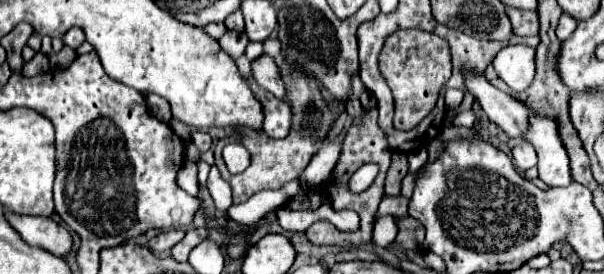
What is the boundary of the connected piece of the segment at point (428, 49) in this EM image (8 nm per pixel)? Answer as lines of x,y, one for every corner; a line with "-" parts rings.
400,30
390,34
378,56
378,66
394,94
394,102
396,102
394,126
400,130
412,130
434,110
442,86
452,76
448,42
424,30

